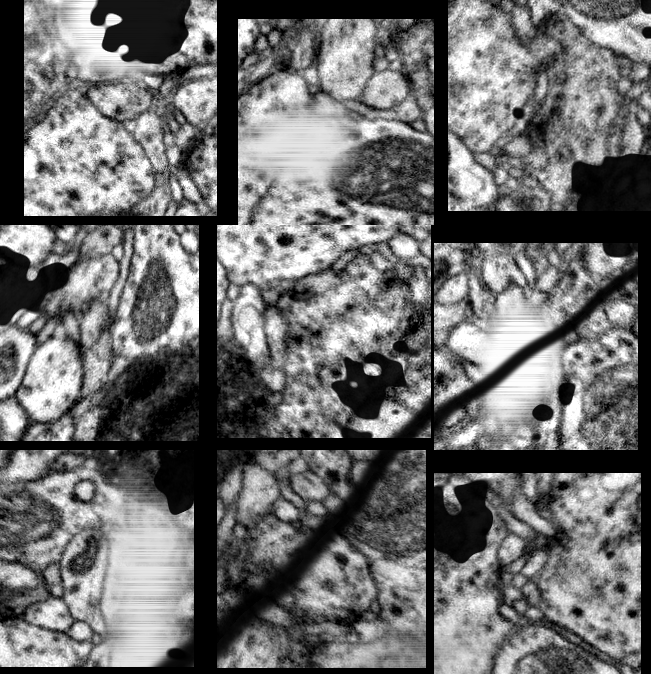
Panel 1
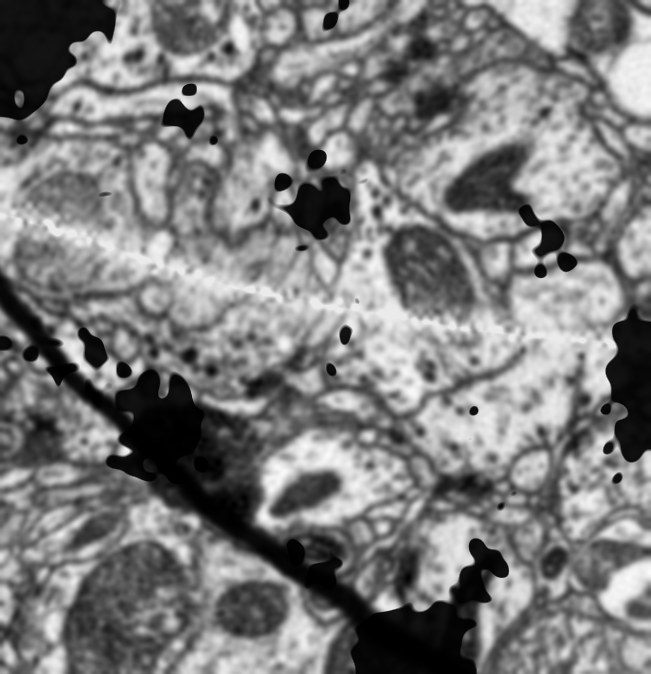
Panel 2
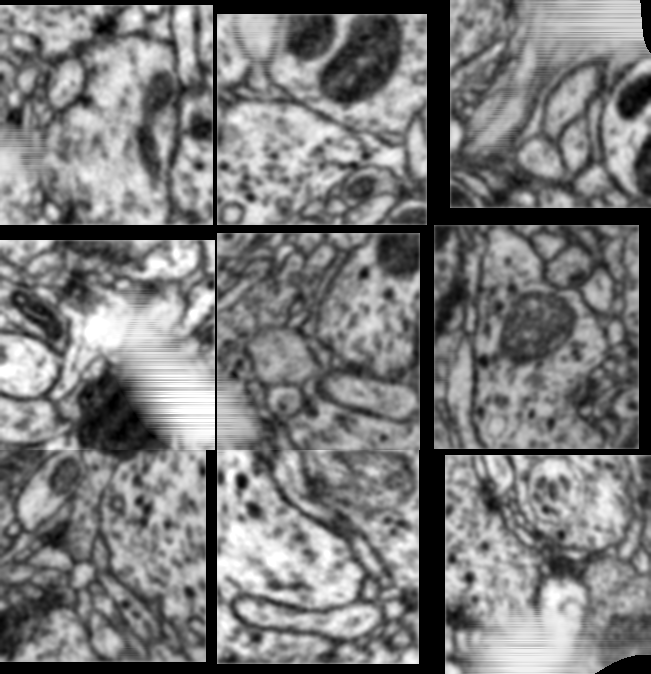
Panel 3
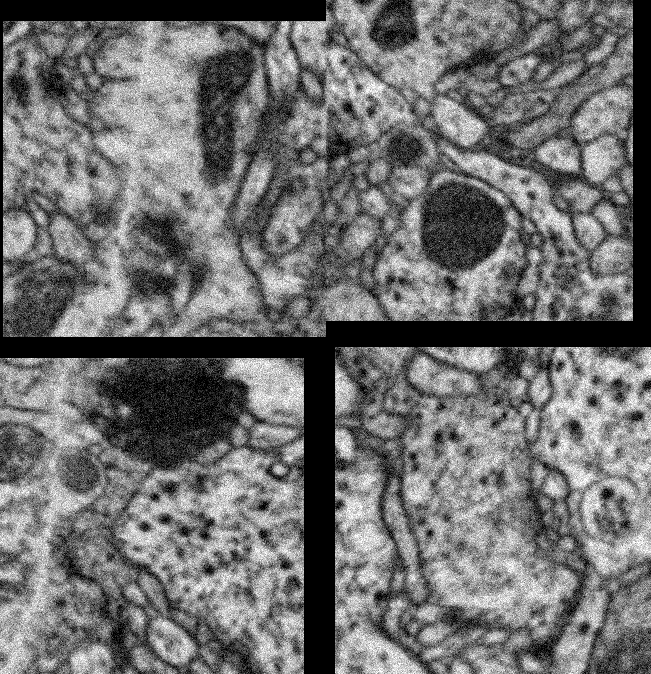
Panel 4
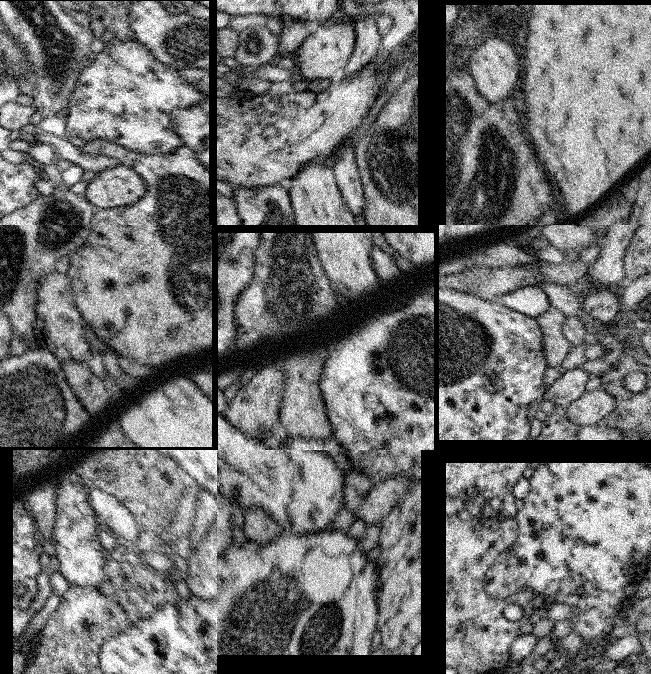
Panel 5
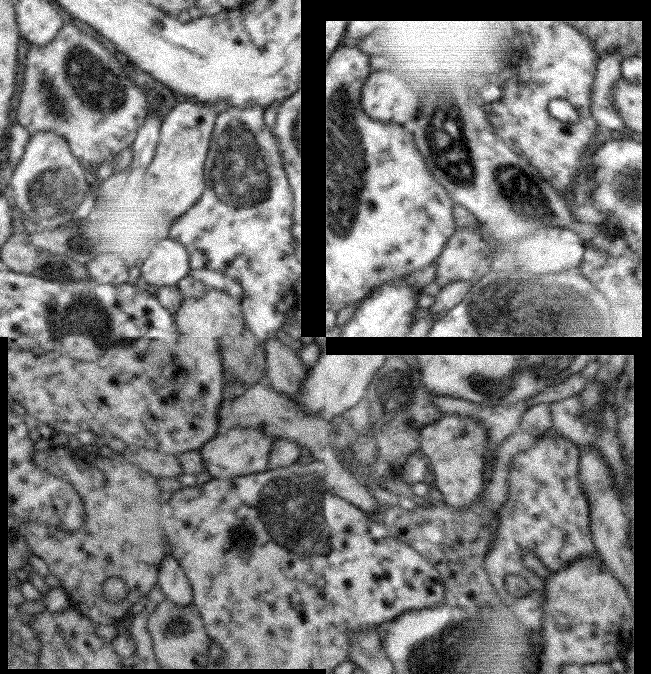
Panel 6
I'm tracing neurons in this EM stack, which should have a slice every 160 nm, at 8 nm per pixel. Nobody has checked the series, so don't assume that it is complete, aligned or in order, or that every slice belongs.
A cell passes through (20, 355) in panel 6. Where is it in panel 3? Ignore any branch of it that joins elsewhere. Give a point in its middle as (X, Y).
(389, 294)

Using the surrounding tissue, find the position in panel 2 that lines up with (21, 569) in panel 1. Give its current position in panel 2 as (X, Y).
(54, 608)

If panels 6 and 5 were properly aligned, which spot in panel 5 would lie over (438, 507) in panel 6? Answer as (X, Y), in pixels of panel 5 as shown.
(97, 566)

